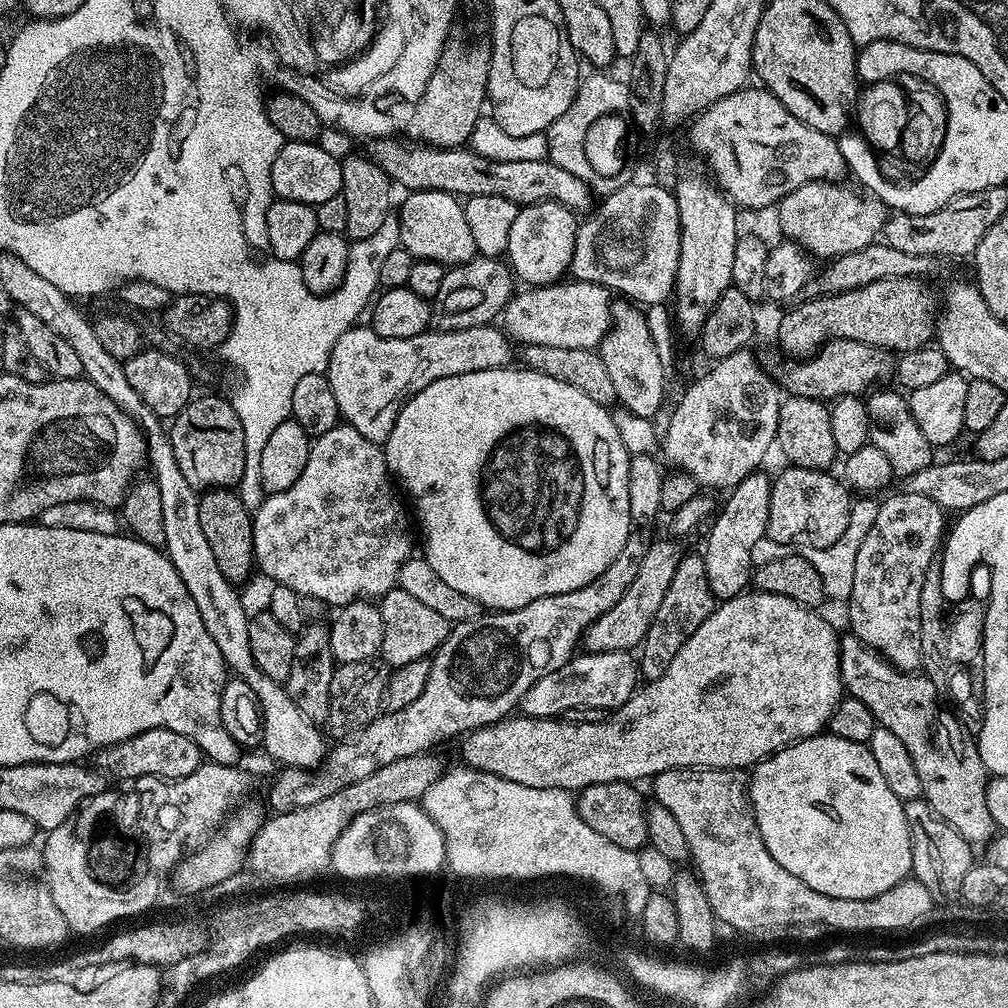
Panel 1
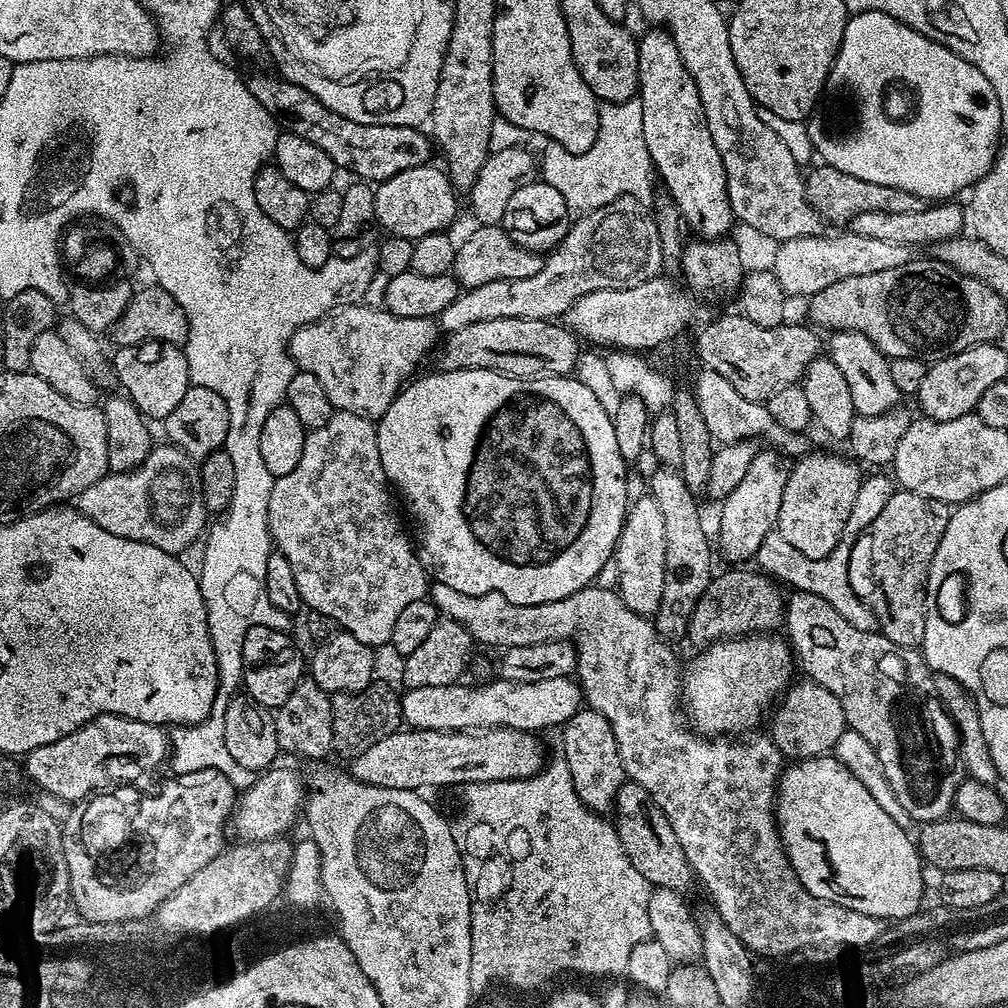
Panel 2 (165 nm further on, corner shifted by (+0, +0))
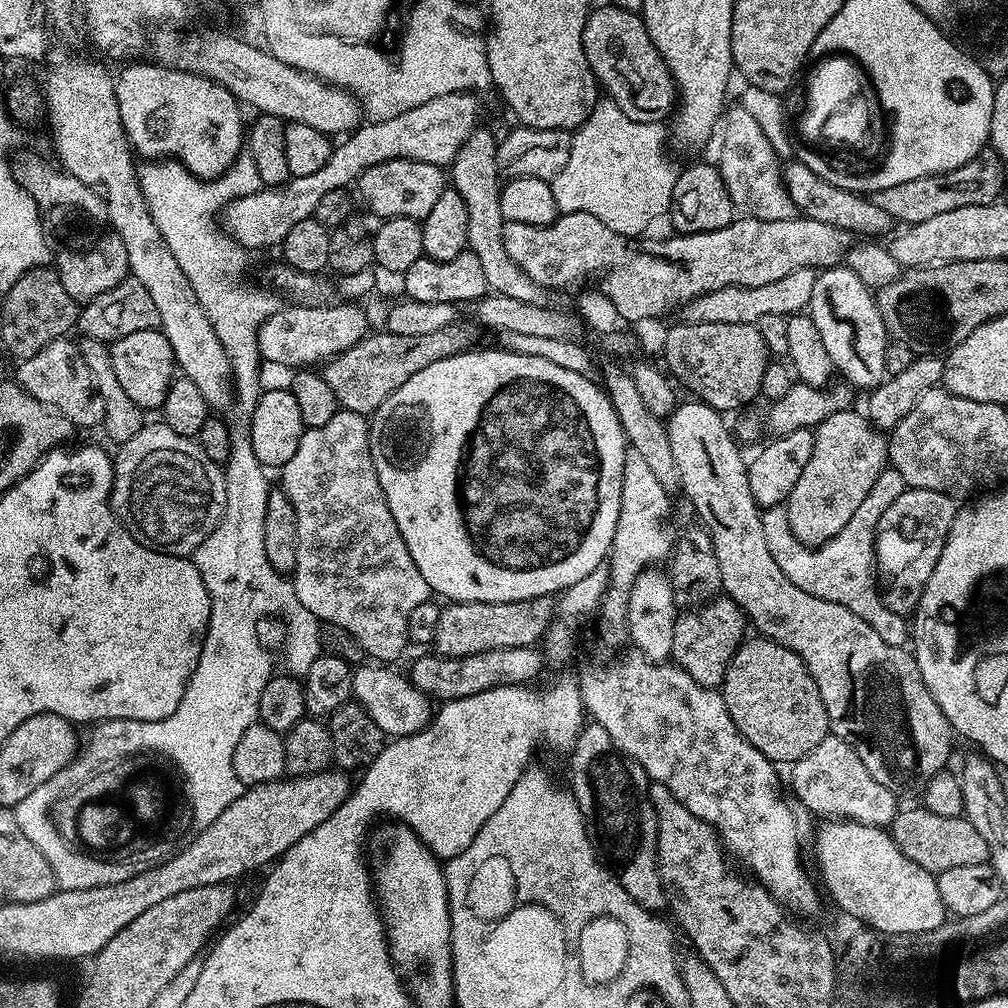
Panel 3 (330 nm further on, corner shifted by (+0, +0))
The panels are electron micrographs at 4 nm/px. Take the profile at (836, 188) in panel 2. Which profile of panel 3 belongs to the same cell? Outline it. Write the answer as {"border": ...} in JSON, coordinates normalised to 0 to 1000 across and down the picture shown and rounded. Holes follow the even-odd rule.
{"border":[[[977,149],[946,169],[915,177],[903,177],[903,181],[891,181],[891,185],[879,185],[879,188],[864,191],[863,197],[867,200],[867,204],[879,208],[879,212],[883,212],[890,223],[900,224],[919,220],[931,212],[939,212],[941,208],[954,208],[954,204],[978,204],[989,201],[993,197],[992,189],[996,187],[996,167],[997,164],[989,157],[987,151]]]}

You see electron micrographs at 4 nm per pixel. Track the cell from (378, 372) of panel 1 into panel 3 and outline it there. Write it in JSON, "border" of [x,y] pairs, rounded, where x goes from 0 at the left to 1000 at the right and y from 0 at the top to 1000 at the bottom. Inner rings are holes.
{"border":[[[330,300],[319,304],[318,306],[299,306],[297,304],[282,304],[268,315],[264,315],[262,322],[258,324],[256,330],[256,343],[258,344],[259,354],[270,361],[279,361],[282,365],[289,367],[302,367],[307,363],[316,362],[318,359],[324,359],[337,349],[343,348],[347,343],[351,343],[356,337],[366,332],[365,313],[357,306],[352,306],[352,301],[341,300],[337,302]]]}

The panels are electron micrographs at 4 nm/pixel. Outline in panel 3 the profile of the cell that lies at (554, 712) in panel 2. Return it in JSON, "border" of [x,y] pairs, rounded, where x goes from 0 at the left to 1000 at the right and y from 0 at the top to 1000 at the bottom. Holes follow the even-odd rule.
{"border":[[[358,658],[349,669],[349,694],[358,698],[363,708],[375,716],[375,724],[379,724],[382,731],[392,732],[418,726],[429,716],[430,695],[419,685],[411,682],[404,670],[396,671],[389,663],[392,662]]]}

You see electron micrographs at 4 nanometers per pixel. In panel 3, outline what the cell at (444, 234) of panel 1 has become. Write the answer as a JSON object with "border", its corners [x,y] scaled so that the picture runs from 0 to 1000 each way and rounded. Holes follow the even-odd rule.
{"border":[[[388,159],[369,165],[357,174],[355,188],[361,193],[367,209],[373,216],[411,216],[420,219],[423,212],[435,200],[435,192],[442,186],[442,171],[436,163],[411,161],[410,159]]]}

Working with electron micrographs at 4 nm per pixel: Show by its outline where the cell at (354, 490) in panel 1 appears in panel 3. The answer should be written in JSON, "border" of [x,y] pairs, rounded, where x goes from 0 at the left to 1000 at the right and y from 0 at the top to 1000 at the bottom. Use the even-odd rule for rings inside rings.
{"border":[[[334,407],[331,415],[319,423],[303,425],[300,435],[296,438],[296,446],[292,446],[292,454],[284,458],[280,465],[282,473],[276,476],[277,483],[281,484],[284,494],[292,501],[292,511],[296,514],[296,558],[294,565],[289,572],[290,580],[294,583],[296,597],[308,605],[313,614],[320,618],[331,618],[332,621],[339,621],[350,630],[359,641],[359,645],[370,656],[393,657],[401,647],[401,642],[406,642],[405,618],[407,608],[419,597],[427,594],[427,584],[423,573],[419,573],[419,565],[411,562],[411,554],[407,554],[407,546],[403,546],[403,538],[399,538],[399,530],[395,530],[395,518],[391,518],[391,510],[387,510],[387,502],[383,502],[383,490],[379,490],[379,478],[375,478],[375,466],[371,466],[371,454],[367,450],[367,435],[365,434],[366,418],[360,413]]]}

